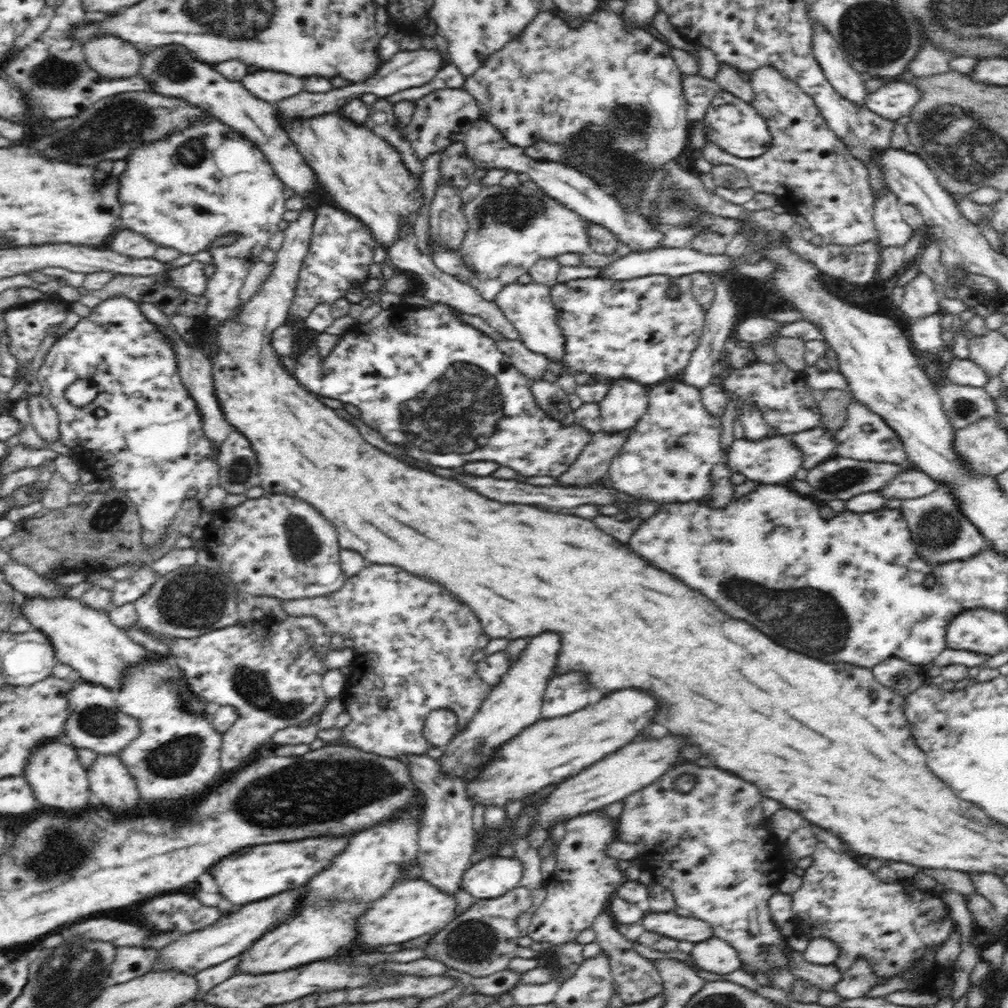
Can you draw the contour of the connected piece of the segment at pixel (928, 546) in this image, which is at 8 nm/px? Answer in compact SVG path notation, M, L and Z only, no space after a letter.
M946 487L926 496L902 500L900 510L907 521L918 553L927 564L938 566L952 560L967 560L990 547L987 538L966 519L959 506Z

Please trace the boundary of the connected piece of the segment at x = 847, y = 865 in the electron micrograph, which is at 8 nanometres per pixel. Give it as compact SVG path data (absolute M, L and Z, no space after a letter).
M815 830L815 832L816 837L818 837L818 845L812 854L813 860L810 867L804 869L804 875L801 876L803 880L802 886L791 894L792 910L796 916L795 925L802 930L802 934L806 934L806 936L810 936L810 938L818 938L818 936L828 938L834 942L834 944L838 945L839 957L836 959L835 965L840 969L840 973L844 973L846 970L852 968L856 959L866 959L866 961L870 963L874 974L882 979L891 978L896 974L902 973L905 969L912 967L912 962L921 960L929 948L938 949L941 947L948 938L950 938L950 934L956 930L954 919L951 917L948 906L944 904L942 898L936 898L936 896L932 896L932 894L928 894L928 892L920 892L918 888L906 886L906 884L902 884L902 882L890 882L890 884L886 884L886 882L878 878L876 873L868 870L868 868L864 868L864 866L856 862L856 860L851 857L852 854L846 852L846 850L848 850L846 844L842 844L843 841L838 840L834 834L830 834L830 832L826 832L826 830L822 830L822 834L820 834L820 830Z

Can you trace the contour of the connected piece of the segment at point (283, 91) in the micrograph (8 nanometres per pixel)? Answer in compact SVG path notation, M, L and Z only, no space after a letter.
M257 70L252 74L246 74L242 82L252 95L268 102L278 102L304 92L303 80L284 72Z

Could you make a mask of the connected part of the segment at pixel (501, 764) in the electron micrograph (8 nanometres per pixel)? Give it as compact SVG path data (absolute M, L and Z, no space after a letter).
M624 688L616 690L612 694L606 694L602 700L590 703L587 707L579 711L557 716L551 719L540 719L520 731L514 738L507 740L496 754L483 768L474 782L468 784L468 794L472 800L482 802L482 804L498 804L504 806L510 800L520 800L529 794L538 793L541 788L549 784L560 784L567 778L576 776L580 770L588 768L590 764L606 758L610 752L616 752L618 748L626 746L626 742L632 742L656 716L658 700L644 690L636 688Z

